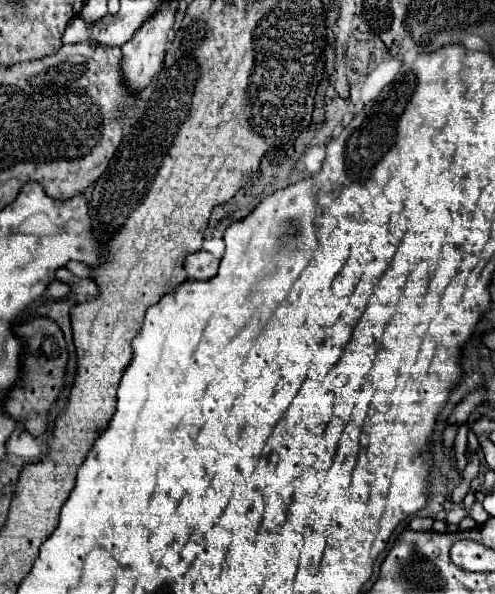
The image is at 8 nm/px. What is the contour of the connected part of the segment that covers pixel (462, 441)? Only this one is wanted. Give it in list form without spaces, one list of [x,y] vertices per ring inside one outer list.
[[[469,423],[462,424],[457,432],[453,450],[455,453],[456,470],[462,475],[467,465],[467,459],[465,457],[465,451],[467,448],[467,434],[469,431]]]

